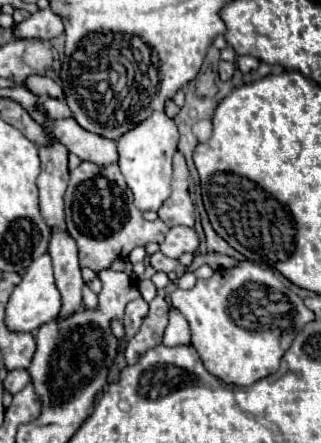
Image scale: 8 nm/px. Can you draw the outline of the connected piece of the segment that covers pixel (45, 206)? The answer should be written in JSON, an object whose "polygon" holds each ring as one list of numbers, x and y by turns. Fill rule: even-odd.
{"polygon":[[53,139,53,147,39,149,41,157,41,175,37,179,39,187,39,211,51,231,65,231,65,215,63,215,63,193,69,183,67,169,67,151,57,139]]}

